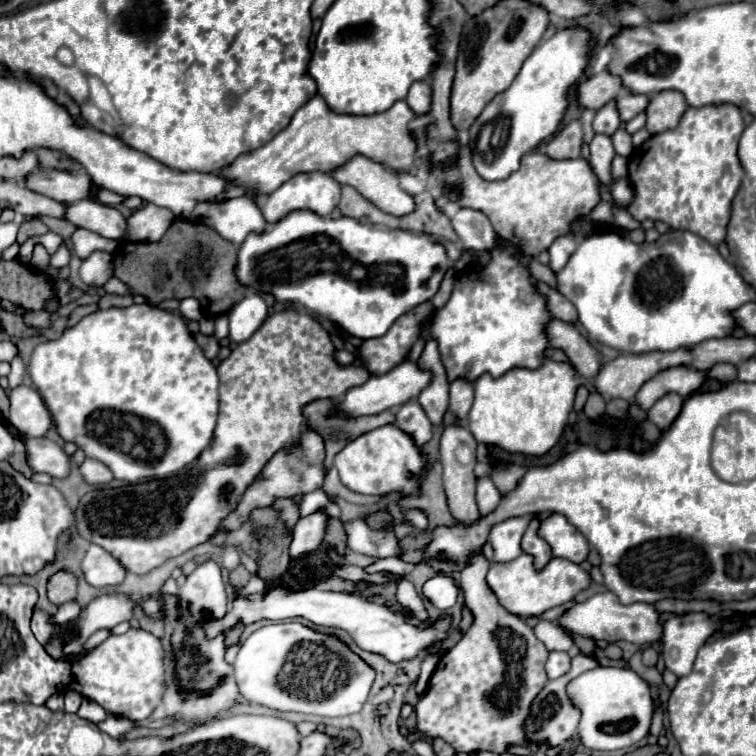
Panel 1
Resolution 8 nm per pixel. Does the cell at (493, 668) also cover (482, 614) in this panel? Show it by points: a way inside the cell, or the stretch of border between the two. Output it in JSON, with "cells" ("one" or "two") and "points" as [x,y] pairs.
{"cells":"one","points":[[487,642]]}

